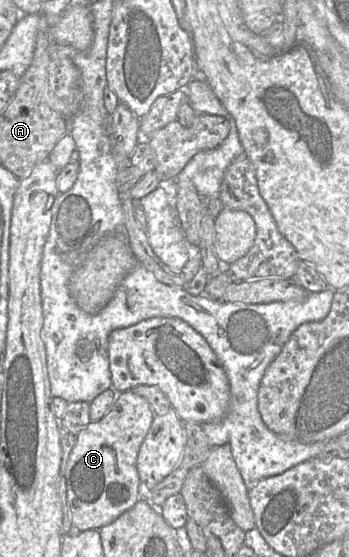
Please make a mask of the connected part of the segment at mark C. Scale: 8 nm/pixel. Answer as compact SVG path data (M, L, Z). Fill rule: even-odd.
M128 390L117 394L111 408L99 421L90 422L79 432L65 472L67 499L73 521L70 534L100 530L140 499L143 487L136 461L154 416L149 402Z

